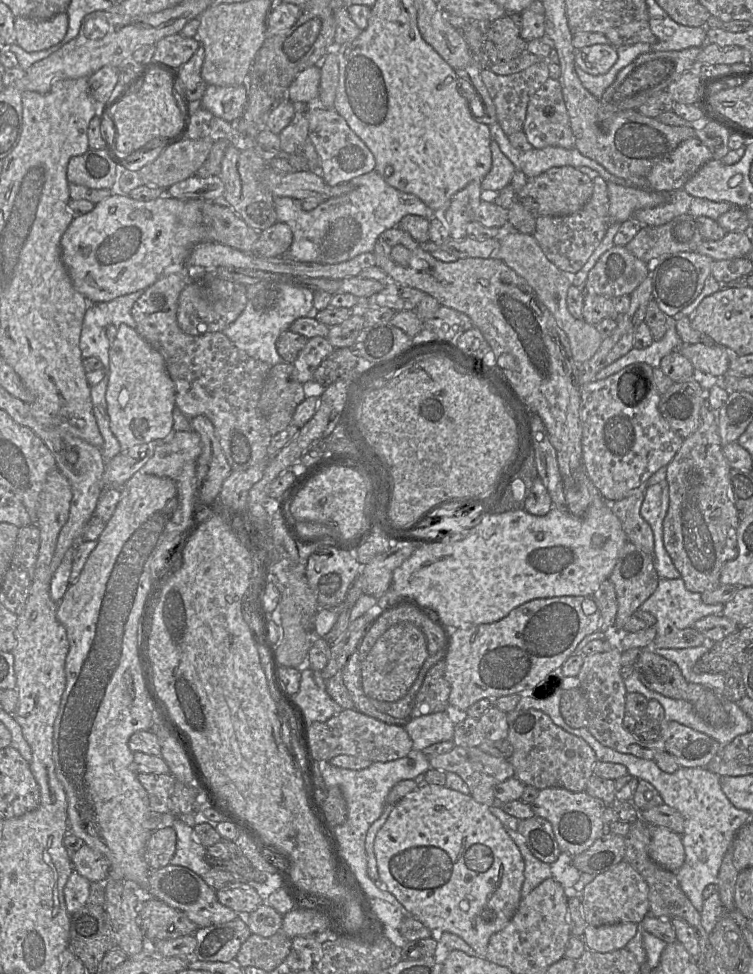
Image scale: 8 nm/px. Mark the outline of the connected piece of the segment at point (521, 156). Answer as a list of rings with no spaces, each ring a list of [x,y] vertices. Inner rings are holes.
[[[498,122],[488,126],[492,139],[498,143],[503,154],[528,179],[533,179],[552,167],[572,166],[579,168],[586,166],[595,170],[606,182],[632,186],[624,179],[608,172],[595,160],[582,155],[576,147],[565,149],[562,147],[548,146],[542,149],[532,148],[528,151],[519,151],[511,145],[508,136],[504,133]]]

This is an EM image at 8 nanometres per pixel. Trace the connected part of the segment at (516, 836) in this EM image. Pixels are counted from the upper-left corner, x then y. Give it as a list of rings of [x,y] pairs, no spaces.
[[[506,828],[506,831],[518,847],[524,860],[524,883],[521,890],[521,897],[524,898],[541,882],[552,877],[550,864],[536,858],[526,846],[522,835],[516,830]]]

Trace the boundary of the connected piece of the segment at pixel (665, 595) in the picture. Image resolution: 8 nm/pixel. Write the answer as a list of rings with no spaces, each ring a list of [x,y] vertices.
[[[660,578],[655,592],[641,604],[640,610],[651,613],[656,618],[657,636],[665,636],[672,631],[693,627],[694,623],[708,615],[722,614],[724,604],[706,604],[700,593],[689,591],[683,579]]]

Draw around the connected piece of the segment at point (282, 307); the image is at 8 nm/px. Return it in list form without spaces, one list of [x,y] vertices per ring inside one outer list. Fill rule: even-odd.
[[[262,281],[246,287],[247,304],[239,317],[222,333],[240,350],[271,367],[283,361],[276,349],[280,335],[301,317],[307,317],[313,309],[314,293],[293,285],[290,281]]]

